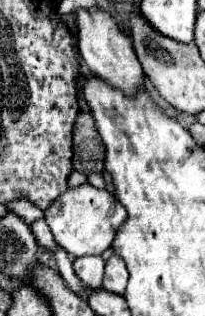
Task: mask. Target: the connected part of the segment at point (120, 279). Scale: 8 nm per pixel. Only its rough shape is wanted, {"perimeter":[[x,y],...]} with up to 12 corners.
{"perimeter":[[119,255],[105,261],[101,289],[123,295],[129,279]]}

